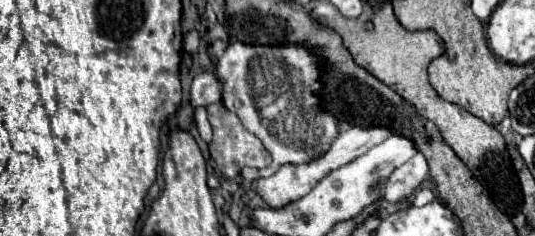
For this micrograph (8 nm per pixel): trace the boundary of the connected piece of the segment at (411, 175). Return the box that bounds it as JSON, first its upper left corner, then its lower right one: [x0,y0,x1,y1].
[383,153,429,203]

